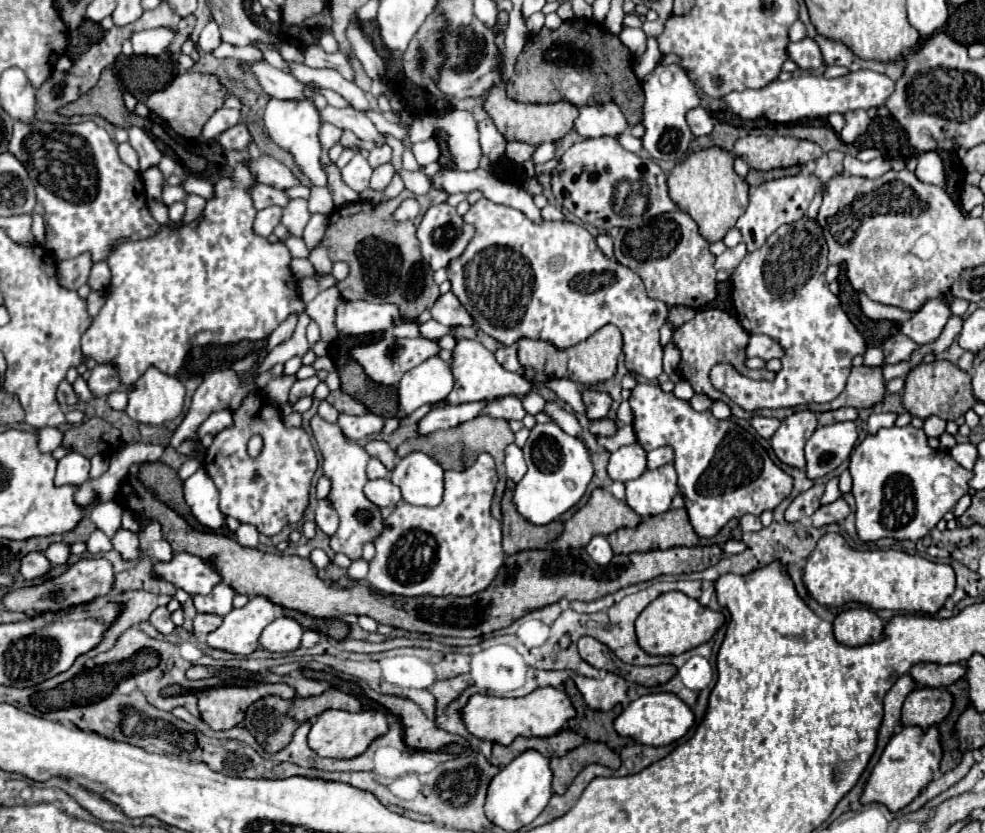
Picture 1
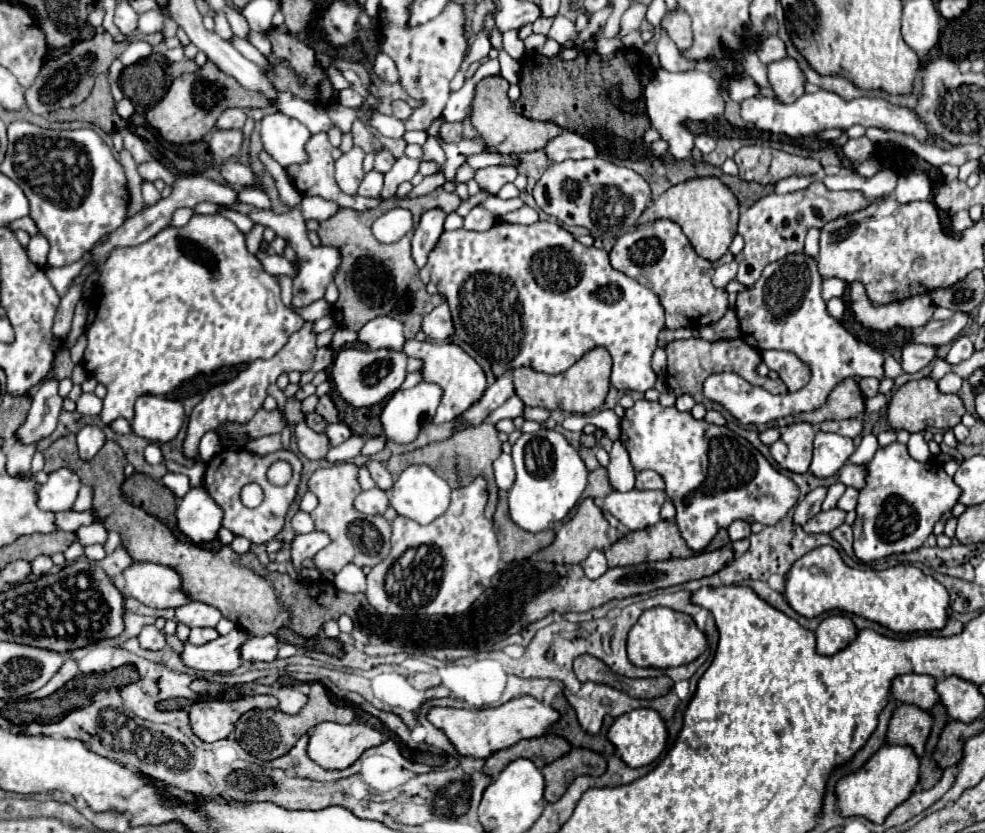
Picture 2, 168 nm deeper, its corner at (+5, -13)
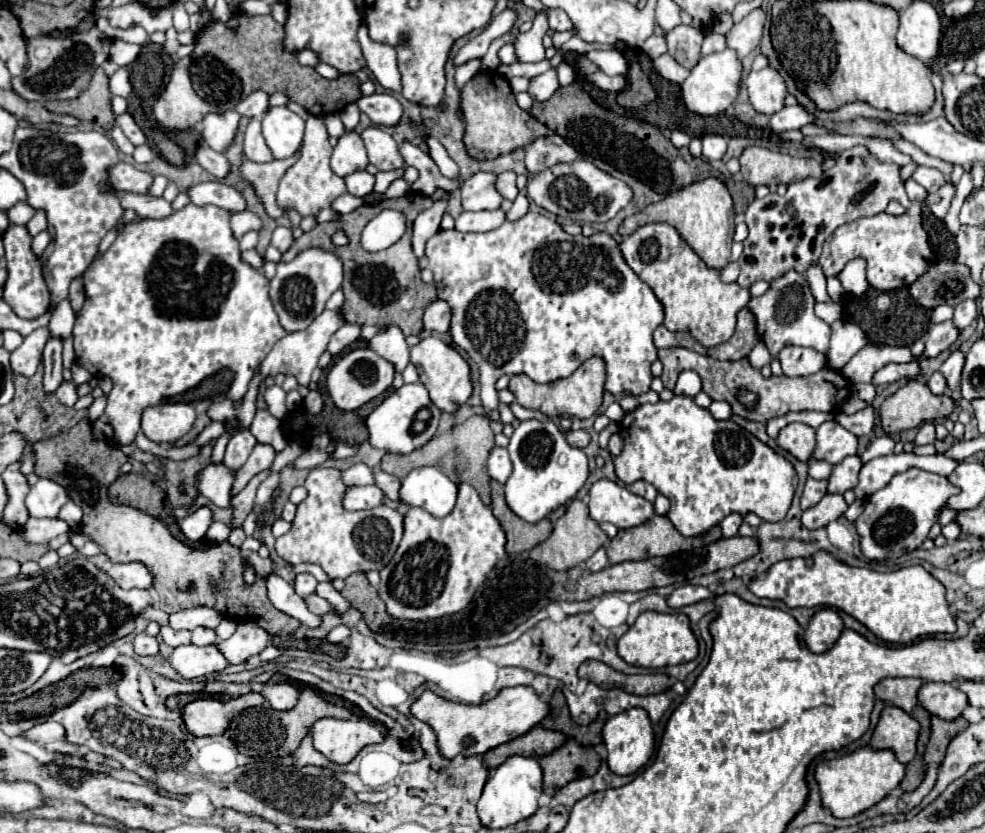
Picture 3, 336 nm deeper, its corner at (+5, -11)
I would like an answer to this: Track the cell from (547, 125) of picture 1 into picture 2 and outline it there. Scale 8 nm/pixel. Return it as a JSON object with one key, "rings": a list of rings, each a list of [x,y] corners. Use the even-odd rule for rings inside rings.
{"rings":[[[499,74],[483,78],[475,88],[471,124],[475,126],[475,130],[487,144],[489,152],[523,154],[523,152],[543,150],[547,142],[551,142],[555,136],[563,132],[563,128],[557,126],[555,122],[539,122],[539,120],[531,120],[531,118],[517,114],[511,106],[511,100],[507,98],[507,88],[509,88],[509,82]]]}

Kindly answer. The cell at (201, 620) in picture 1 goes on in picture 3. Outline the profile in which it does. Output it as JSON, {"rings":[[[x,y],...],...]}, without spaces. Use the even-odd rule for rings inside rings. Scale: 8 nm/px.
{"rings":[[[195,628],[193,630],[193,638],[191,638],[193,644],[197,646],[207,646],[207,644],[215,644],[217,642],[217,636],[215,636],[215,630],[209,630],[209,628]]]}

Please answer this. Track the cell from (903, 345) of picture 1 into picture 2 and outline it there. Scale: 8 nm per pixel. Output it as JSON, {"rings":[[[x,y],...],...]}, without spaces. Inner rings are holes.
{"rings":[[[905,344],[901,350],[901,368],[907,374],[915,374],[925,368],[935,358],[935,348],[925,348],[921,344]]]}

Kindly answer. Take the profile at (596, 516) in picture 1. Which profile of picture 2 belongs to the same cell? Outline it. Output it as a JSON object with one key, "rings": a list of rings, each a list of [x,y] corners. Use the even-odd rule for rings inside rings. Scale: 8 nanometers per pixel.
{"rings":[[[585,498],[579,504],[577,514],[559,528],[559,532],[555,536],[555,542],[551,546],[543,548],[537,554],[537,558],[539,560],[547,560],[547,562],[557,562],[557,564],[579,564],[579,562],[585,560],[585,556],[589,556],[591,550],[595,550],[595,548],[597,550],[605,550],[611,544],[615,544],[617,540],[621,540],[621,538],[623,538],[623,534],[605,520],[601,508],[595,506],[593,498]]]}

